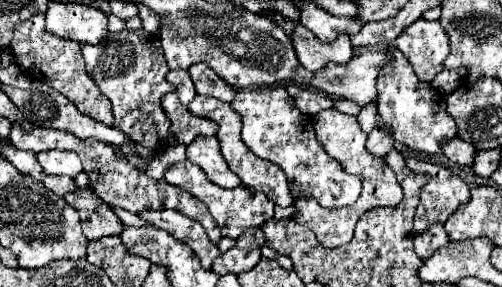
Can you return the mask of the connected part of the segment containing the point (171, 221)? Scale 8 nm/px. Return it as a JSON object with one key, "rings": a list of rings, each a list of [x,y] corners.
{"rings":[[[149,210],[137,214],[147,224],[169,232],[173,238],[185,242],[201,260],[201,266],[205,270],[211,268],[213,260],[219,256],[219,248],[205,236],[205,228],[201,222],[173,210]]]}

